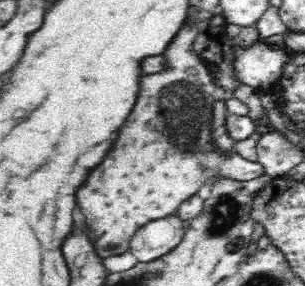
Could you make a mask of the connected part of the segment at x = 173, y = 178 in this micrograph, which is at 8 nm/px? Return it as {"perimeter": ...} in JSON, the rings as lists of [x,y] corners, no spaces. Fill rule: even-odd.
{"perimeter":[[[189,22],[175,33],[175,38],[173,38],[173,40],[171,40],[171,44],[167,46],[167,50],[161,54],[164,58],[162,69],[160,71],[141,76],[139,79],[139,98],[135,100],[135,106],[133,106],[131,116],[127,118],[125,126],[121,126],[121,130],[119,130],[119,138],[117,138],[117,140],[115,140],[115,144],[111,146],[111,152],[107,152],[107,154],[105,154],[103,162],[101,162],[99,166],[95,166],[95,170],[91,170],[91,174],[87,174],[87,180],[85,180],[85,182],[83,182],[83,186],[79,186],[79,190],[77,190],[77,202],[81,204],[81,210],[83,210],[85,218],[87,218],[86,228],[89,229],[89,235],[91,235],[91,239],[93,239],[93,243],[95,243],[95,249],[98,250],[99,256],[103,259],[109,256],[115,256],[115,254],[123,254],[123,252],[127,252],[129,250],[128,248],[131,237],[140,226],[146,225],[147,222],[154,221],[157,218],[162,219],[163,216],[166,217],[168,214],[177,211],[178,206],[181,205],[186,198],[189,198],[192,194],[197,192],[197,188],[201,183],[207,180],[211,181],[215,177],[223,176],[241,181],[266,177],[265,166],[263,166],[263,164],[257,161],[247,160],[247,158],[243,158],[243,156],[238,153],[227,159],[227,152],[225,152],[225,154],[222,154],[222,152],[216,152],[216,148],[214,148],[214,144],[212,144],[212,141],[210,140],[210,122],[214,109],[213,104],[215,102],[213,100],[213,95],[211,94],[215,92],[216,85],[212,80],[211,74],[208,72],[207,64],[193,51],[193,42],[195,42],[195,38],[197,38],[196,26],[194,26],[192,22]],[[219,167],[219,175],[215,177],[212,176],[212,172]]]}

